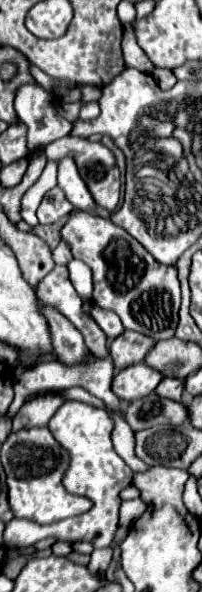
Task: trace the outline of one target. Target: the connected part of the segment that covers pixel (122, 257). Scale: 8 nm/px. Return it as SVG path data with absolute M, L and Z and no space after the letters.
M72 160L58 162L58 188L74 204L74 208L78 208L70 212L68 222L60 230L60 238L62 242L68 242L72 256L76 260L82 260L92 268L94 304L98 304L100 308L114 310L120 316L124 328L128 330L150 336L156 342L172 338L178 326L180 310L180 282L176 268L160 264L154 258L150 260L150 254L144 250L144 246L140 246L126 230L120 230L120 226L116 226L112 220L92 214L96 202L88 192L88 186L72 166L74 166Z

